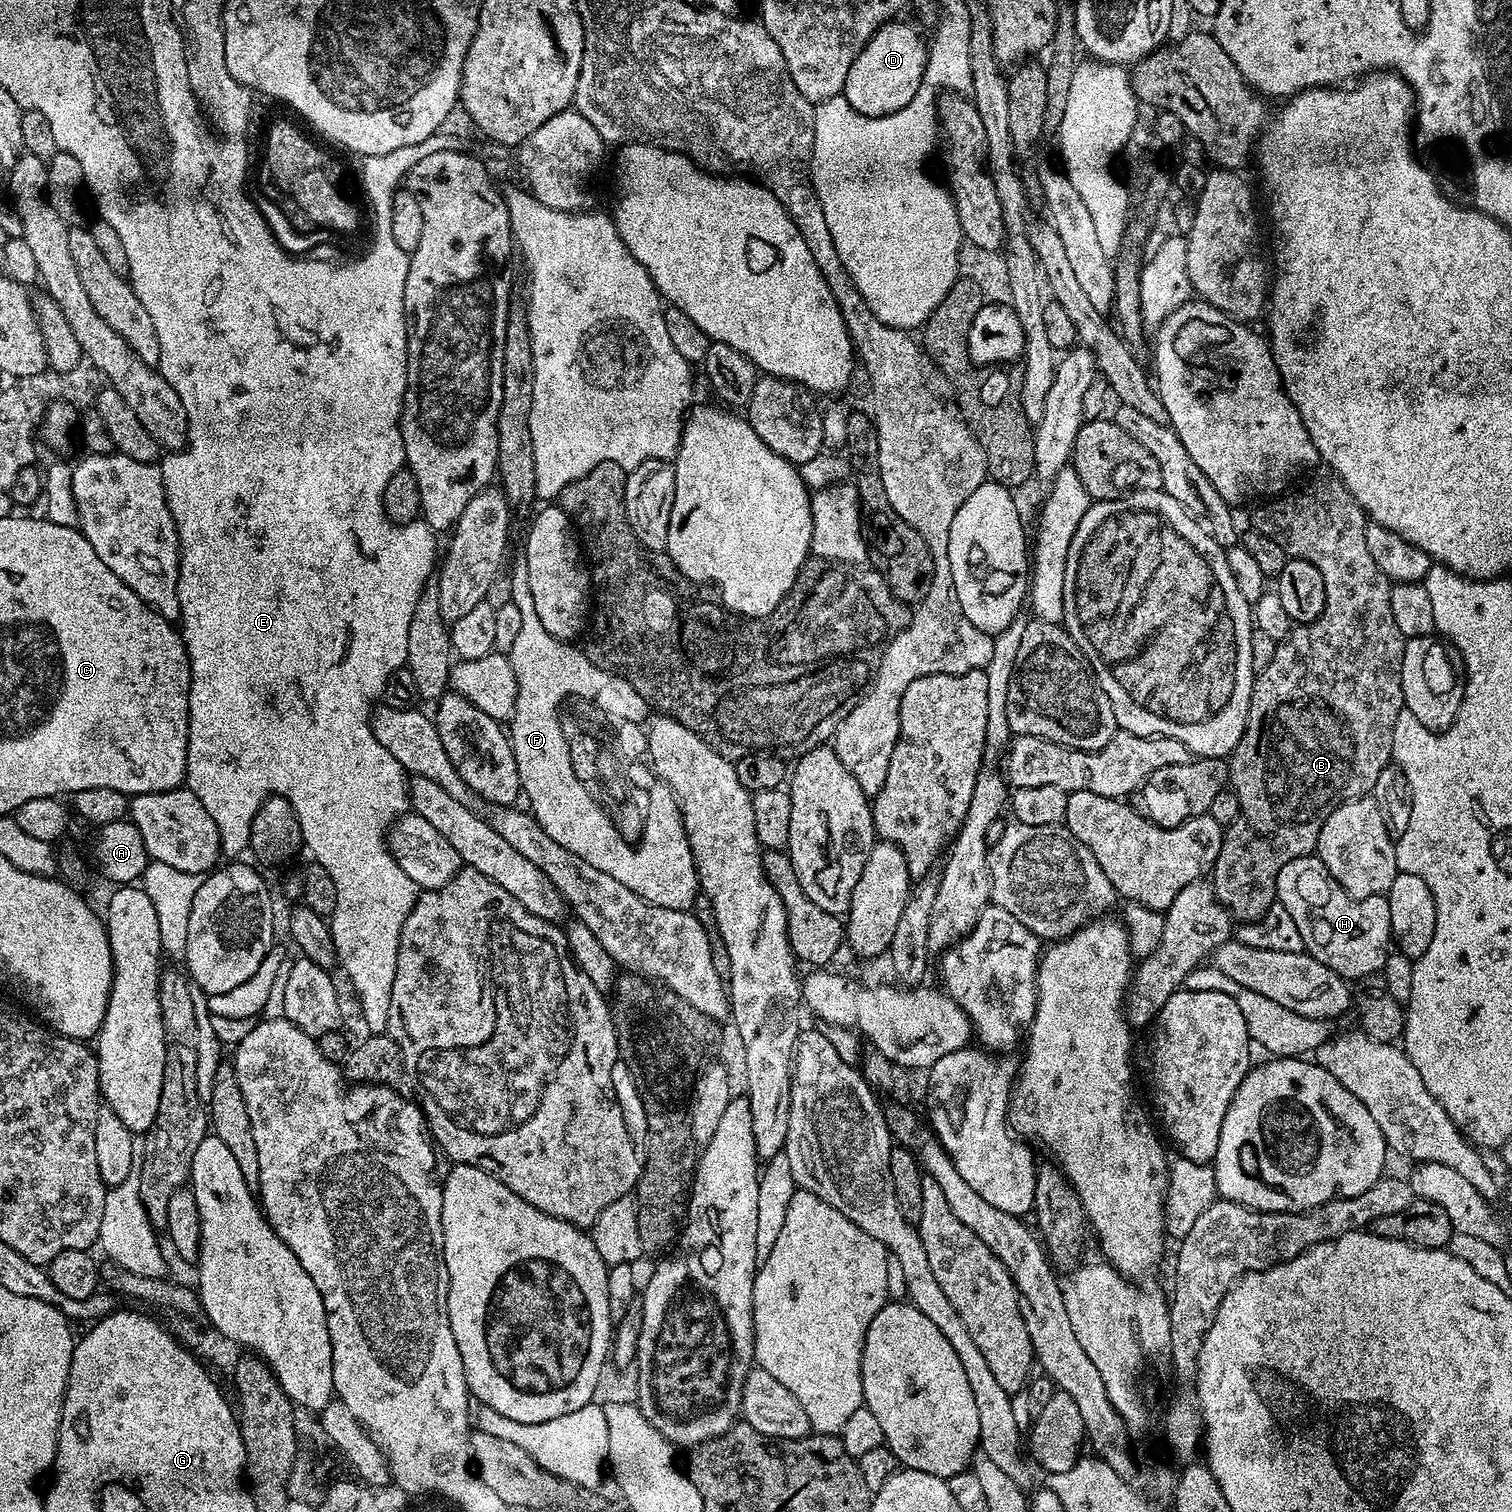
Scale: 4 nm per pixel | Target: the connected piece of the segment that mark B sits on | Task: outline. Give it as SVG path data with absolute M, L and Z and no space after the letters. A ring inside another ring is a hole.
M1334 474L1320 476L1316 481L1308 480L1301 488L1292 486L1283 494L1269 499L1264 508L1256 516L1255 527L1264 535L1268 535L1285 551L1288 558L1293 560L1305 560L1310 566L1318 566L1318 574L1322 574L1322 582L1326 582L1326 606L1322 614L1314 622L1293 627L1283 640L1277 643L1274 650L1274 658L1265 668L1259 669L1252 686L1252 697L1250 698L1250 710L1248 711L1248 725L1244 727L1242 738L1238 746L1233 750L1228 760L1228 778L1230 787L1236 792L1240 799L1240 814L1232 824L1224 829L1224 841L1222 850L1218 850L1218 858L1212 863L1210 883L1216 891L1216 897L1220 899L1223 908L1232 915L1233 921L1247 922L1264 918L1270 911L1272 904L1277 903L1276 883L1278 874L1286 862L1294 858L1311 856L1316 851L1318 834L1330 818L1334 810L1332 804L1340 800L1340 796L1348 796L1355 800L1358 796L1367 796L1374 790L1378 774L1393 763L1392 747L1394 746L1394 734L1398 730L1396 724L1400 720L1400 712L1405 711L1404 695L1402 694L1402 654L1404 653L1405 638L1398 625L1394 622L1393 611L1390 606L1391 590L1393 583L1378 570L1374 558L1370 555L1370 549L1366 546L1366 526L1370 523L1367 515L1358 506L1354 494L1346 490L1346 486Z

